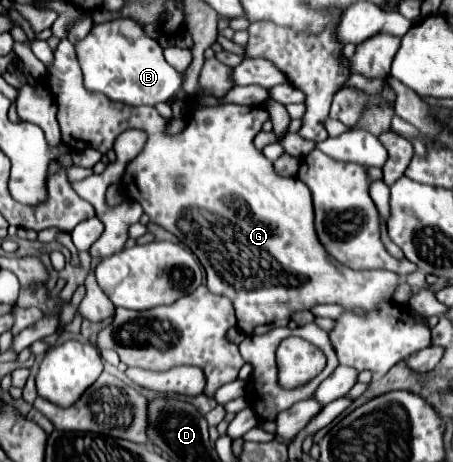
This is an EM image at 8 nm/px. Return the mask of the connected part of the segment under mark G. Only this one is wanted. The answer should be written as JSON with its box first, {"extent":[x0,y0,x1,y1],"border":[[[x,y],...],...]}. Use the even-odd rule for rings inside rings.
{"extent":[46,38,430,378],"border":[[[66,38],[54,50],[54,64],[46,74],[46,84],[50,84],[50,92],[58,104],[61,142],[71,151],[75,152],[75,140],[78,140],[106,154],[108,148],[113,148],[118,134],[124,130],[138,128],[148,134],[142,152],[126,166],[126,196],[142,204],[152,222],[178,236],[178,240],[198,256],[206,270],[208,290],[232,300],[238,320],[248,320],[254,326],[276,328],[286,326],[294,310],[310,310],[314,304],[338,304],[344,308],[344,312],[328,332],[330,342],[338,354],[338,362],[340,366],[352,366],[354,370],[358,368],[358,372],[370,370],[374,378],[382,378],[394,364],[430,346],[430,328],[412,318],[410,308],[402,306],[400,310],[392,300],[400,284],[400,276],[396,272],[350,270],[338,266],[330,256],[326,256],[322,244],[316,238],[312,196],[308,186],[298,178],[278,176],[272,168],[272,162],[266,160],[264,154],[258,152],[252,144],[254,136],[268,120],[262,106],[220,104],[210,108],[194,108],[186,130],[178,136],[166,136],[166,120],[158,114],[156,108],[126,108],[124,104],[106,100],[102,94],[86,90],[82,84],[76,48]],[[176,178],[182,180],[182,190],[176,190]],[[358,308],[364,308],[364,316],[356,314]]]}

